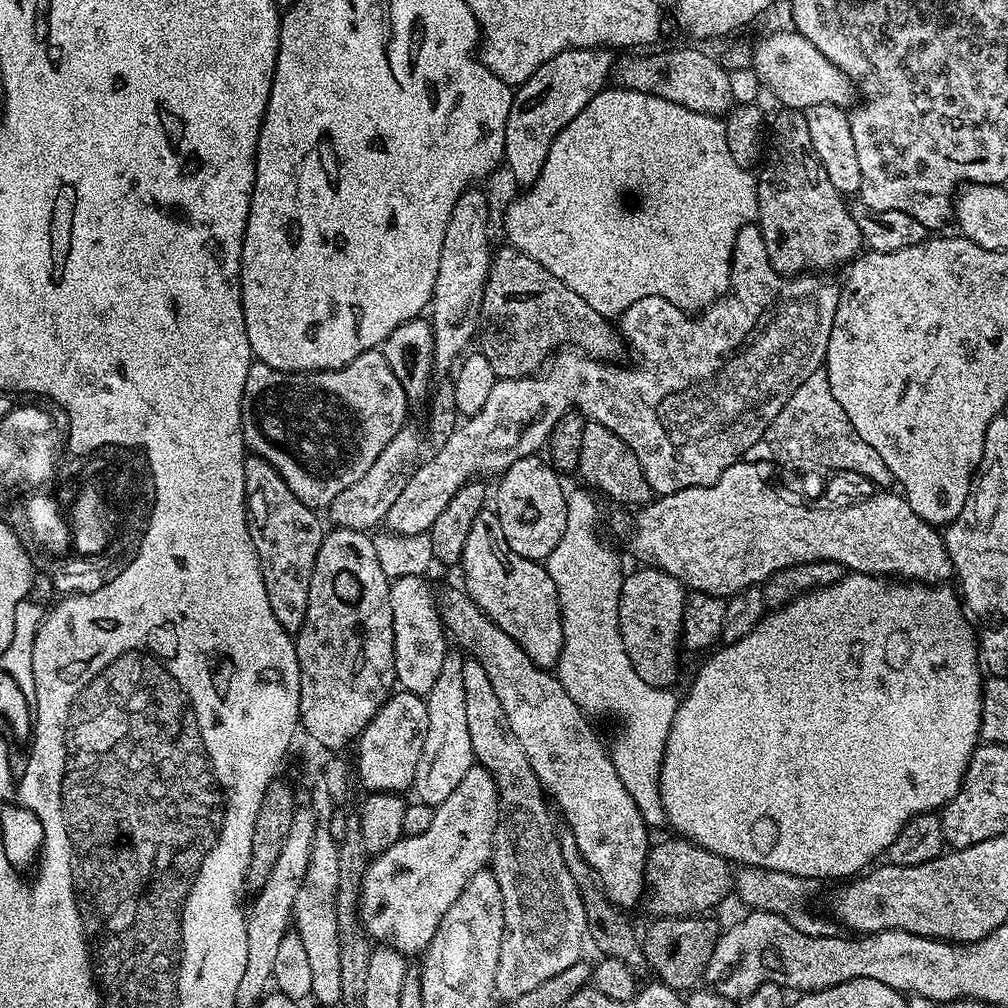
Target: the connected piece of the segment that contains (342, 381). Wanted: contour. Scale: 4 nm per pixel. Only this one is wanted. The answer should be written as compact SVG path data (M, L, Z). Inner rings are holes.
M373 350L358 354L354 362L332 372L279 372L270 366L253 362L246 374L246 386L242 394L242 430L247 451L260 456L294 490L303 504L313 510L331 505L342 490L354 486L370 466L374 458L386 450L386 446L398 430L405 427L410 401L402 384L394 376L383 351Z

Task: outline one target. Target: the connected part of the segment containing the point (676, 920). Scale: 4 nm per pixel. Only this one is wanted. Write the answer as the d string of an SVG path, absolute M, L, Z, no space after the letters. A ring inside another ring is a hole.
M704 914L695 916L669 916L656 918L652 925L642 932L642 947L651 975L666 987L673 988L681 994L695 989L696 984L708 971L708 963L714 954L716 939L721 929Z

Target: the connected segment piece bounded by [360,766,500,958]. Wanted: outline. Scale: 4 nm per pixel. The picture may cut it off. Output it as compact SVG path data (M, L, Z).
M479 766L466 770L466 778L462 778L462 782L458 782L458 786L454 786L454 794L450 794L450 798L446 798L446 802L435 805L434 822L430 822L430 830L426 830L418 836L403 835L398 842L394 842L394 846L390 846L384 852L375 853L367 861L367 868L361 882L360 919L363 920L363 926L368 936L373 941L383 942L385 945L395 948L396 951L404 953L405 957L408 958L412 958L415 952L423 953L434 938L436 927L442 922L443 915L455 905L455 900L462 894L468 880L491 861L492 840L496 837L496 823L498 821L500 821L500 795L496 793L496 782L492 775L485 768Z

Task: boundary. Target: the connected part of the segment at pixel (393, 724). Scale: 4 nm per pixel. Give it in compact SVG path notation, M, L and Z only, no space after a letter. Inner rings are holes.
M403 690L389 696L388 701L376 712L376 717L364 727L364 731L358 738L360 753L356 756L356 770L354 766L354 772L355 775L356 772L360 775L360 780L368 787L369 793L394 792L404 794L412 788L414 774L418 770L418 758L422 758L422 746L427 729L428 705L421 697Z

